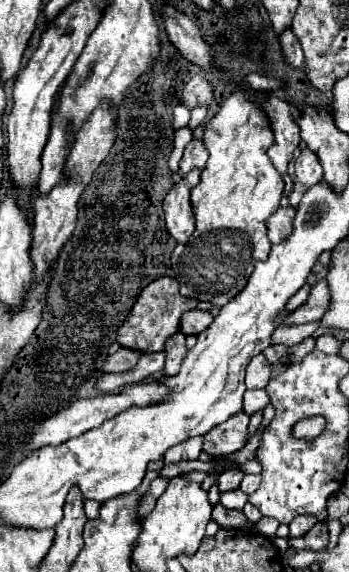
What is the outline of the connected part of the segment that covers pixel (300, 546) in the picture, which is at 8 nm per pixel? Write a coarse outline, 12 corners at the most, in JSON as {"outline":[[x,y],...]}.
{"outline":[[318,522],[304,536],[290,538],[294,550],[320,552],[328,546],[328,526]]}

